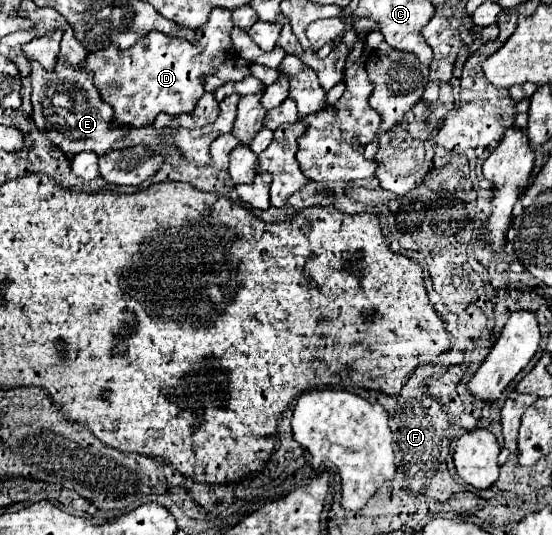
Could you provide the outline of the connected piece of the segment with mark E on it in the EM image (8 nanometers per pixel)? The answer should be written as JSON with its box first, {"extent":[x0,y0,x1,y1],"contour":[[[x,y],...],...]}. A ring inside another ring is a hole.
{"extent":[30,62,130,156],"contour":[[[32,62],[32,72],[30,72],[30,82],[32,82],[32,118],[38,126],[38,130],[50,140],[54,142],[64,154],[68,156],[74,156],[74,154],[80,154],[80,152],[96,152],[98,156],[104,156],[108,150],[112,150],[112,144],[122,140],[124,136],[130,134],[130,130],[124,126],[124,128],[112,128],[112,118],[114,118],[114,112],[108,104],[104,104],[98,96],[98,90],[94,88],[92,84],[92,78],[88,74],[84,74],[80,68],[70,68],[70,66],[62,66],[62,62],[56,62],[54,70],[48,72],[44,70],[38,62]],[[60,92],[74,92],[72,94],[72,102],[70,106],[64,108],[62,104],[62,110],[60,110]]]}

